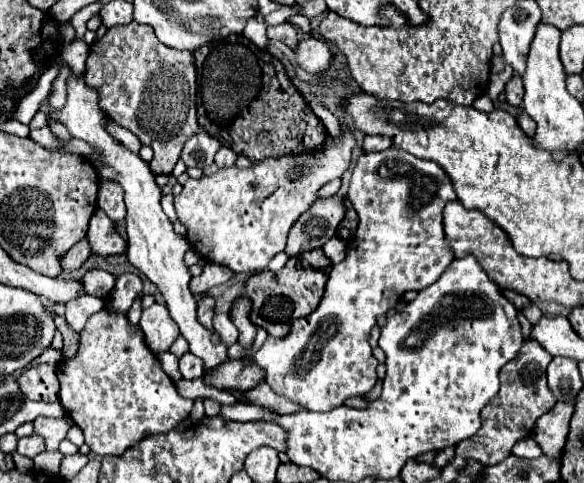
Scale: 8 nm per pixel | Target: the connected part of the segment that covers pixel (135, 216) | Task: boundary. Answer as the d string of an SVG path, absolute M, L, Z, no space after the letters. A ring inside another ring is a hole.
M69 74L67 78L67 102L63 108L53 108L49 104L49 96L41 102L41 108L47 114L47 122L61 122L65 124L65 128L69 130L69 134L73 138L79 138L83 142L87 142L93 150L97 150L99 158L93 160L95 170L99 172L101 180L111 180L111 182L119 182L125 190L125 204L127 204L127 258L129 262L139 268L153 284L157 284L159 292L163 294L163 298L167 300L169 306L169 314L171 318L177 322L181 336L187 338L189 342L189 352L199 356L205 364L205 370L215 368L221 362L227 362L227 346L219 340L217 332L211 332L207 328L203 328L197 320L195 308L197 308L197 300L193 298L191 290L189 290L189 268L183 262L183 254L191 248L187 238L177 236L173 232L173 224L169 222L169 218L165 216L165 212L161 210L161 188L155 182L153 172L149 170L149 164L135 152L127 150L119 140L115 140L109 132L107 132L107 124L111 122L111 118L107 118L107 112L103 112L103 108L99 106L99 92L91 86L87 86L83 74Z

